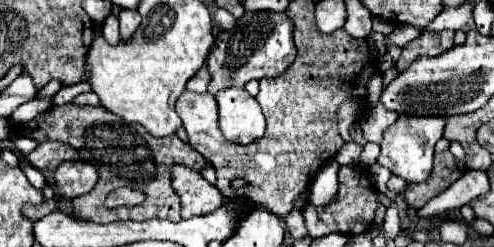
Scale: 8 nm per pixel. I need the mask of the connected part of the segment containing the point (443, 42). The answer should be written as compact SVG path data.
M438 31L438 33L422 33L418 39L408 43L398 57L398 73L406 71L412 61L418 57L434 57L446 53L454 47L454 31Z

